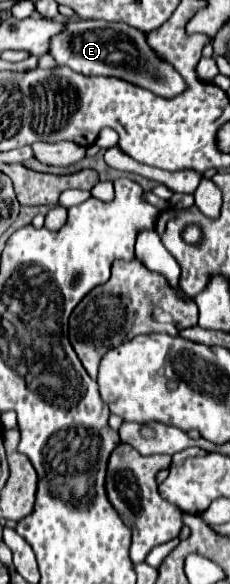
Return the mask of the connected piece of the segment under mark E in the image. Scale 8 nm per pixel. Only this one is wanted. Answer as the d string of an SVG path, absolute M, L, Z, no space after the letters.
M79 20L69 22L65 32L53 38L51 42L51 56L59 66L67 66L75 72L85 76L111 76L125 80L129 84L137 84L139 88L151 90L157 96L173 98L185 92L187 84L183 76L171 66L155 56L153 48L147 44L145 32L119 22L105 22L105 20Z

